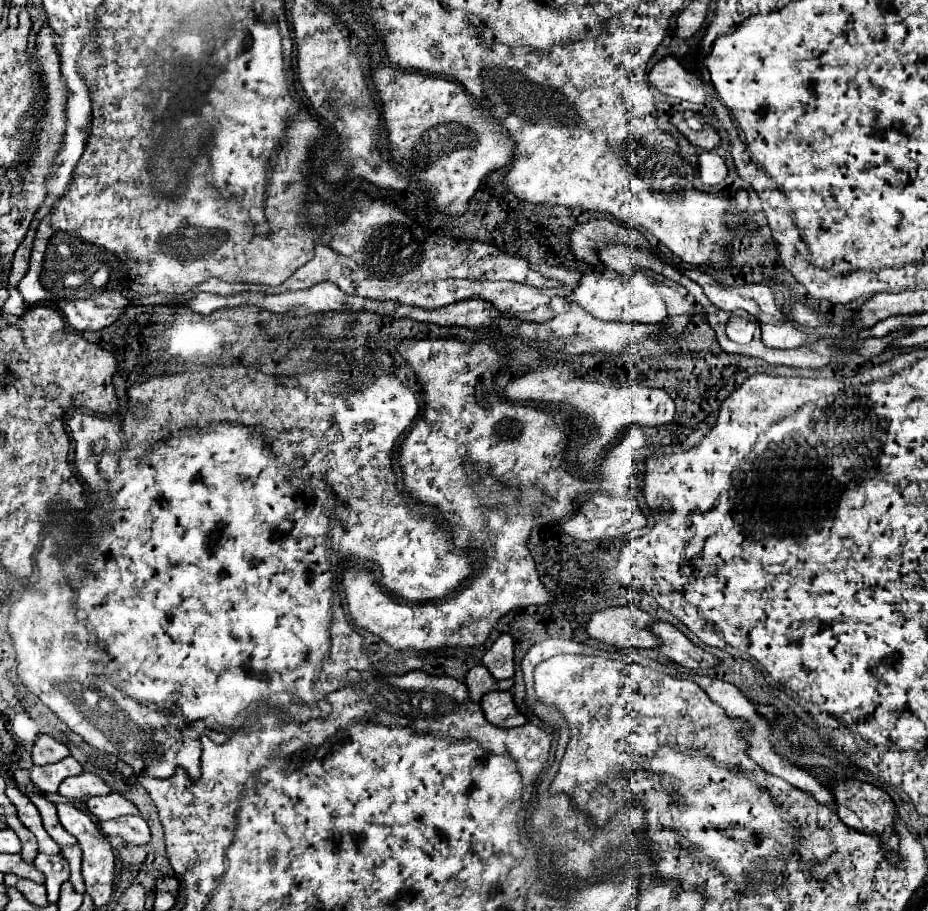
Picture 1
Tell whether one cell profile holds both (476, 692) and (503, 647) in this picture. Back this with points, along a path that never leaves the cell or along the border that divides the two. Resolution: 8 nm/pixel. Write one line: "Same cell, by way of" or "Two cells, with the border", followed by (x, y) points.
Two cells, with the border (482, 663), (486, 668), (488, 668), (490, 674), (492, 674), (492, 676), (494, 676), (494, 678), (496, 678), (496, 680), (498, 681)

